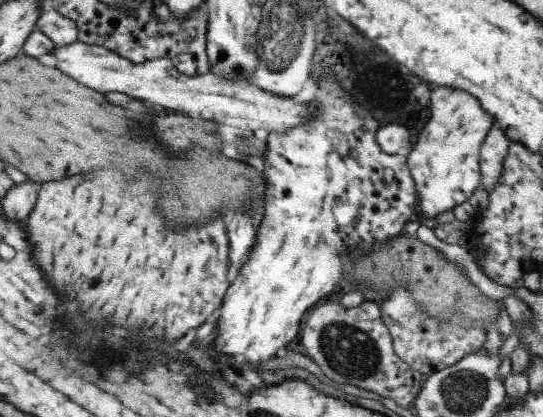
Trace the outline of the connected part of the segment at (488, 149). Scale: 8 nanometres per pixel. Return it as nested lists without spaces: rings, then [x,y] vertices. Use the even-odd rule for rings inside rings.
[[[494,123],[492,131],[488,133],[486,141],[480,147],[480,173],[482,173],[482,186],[485,189],[494,189],[504,171],[504,159],[508,155],[512,140]]]

